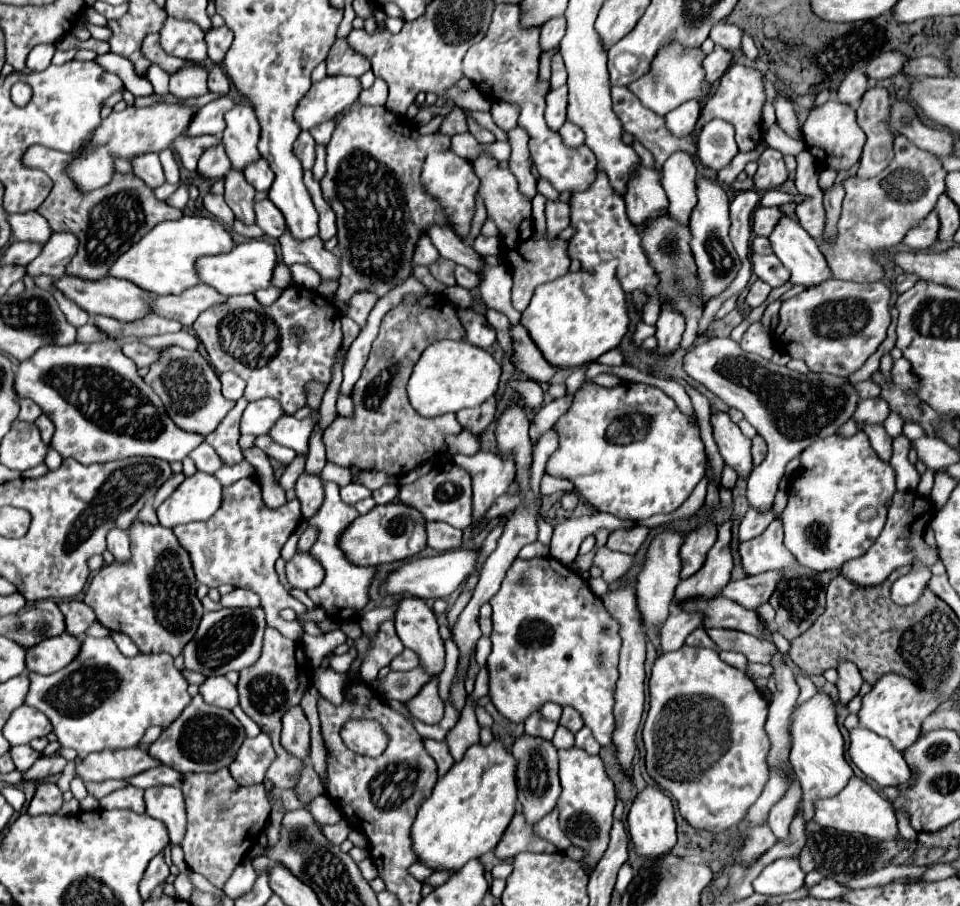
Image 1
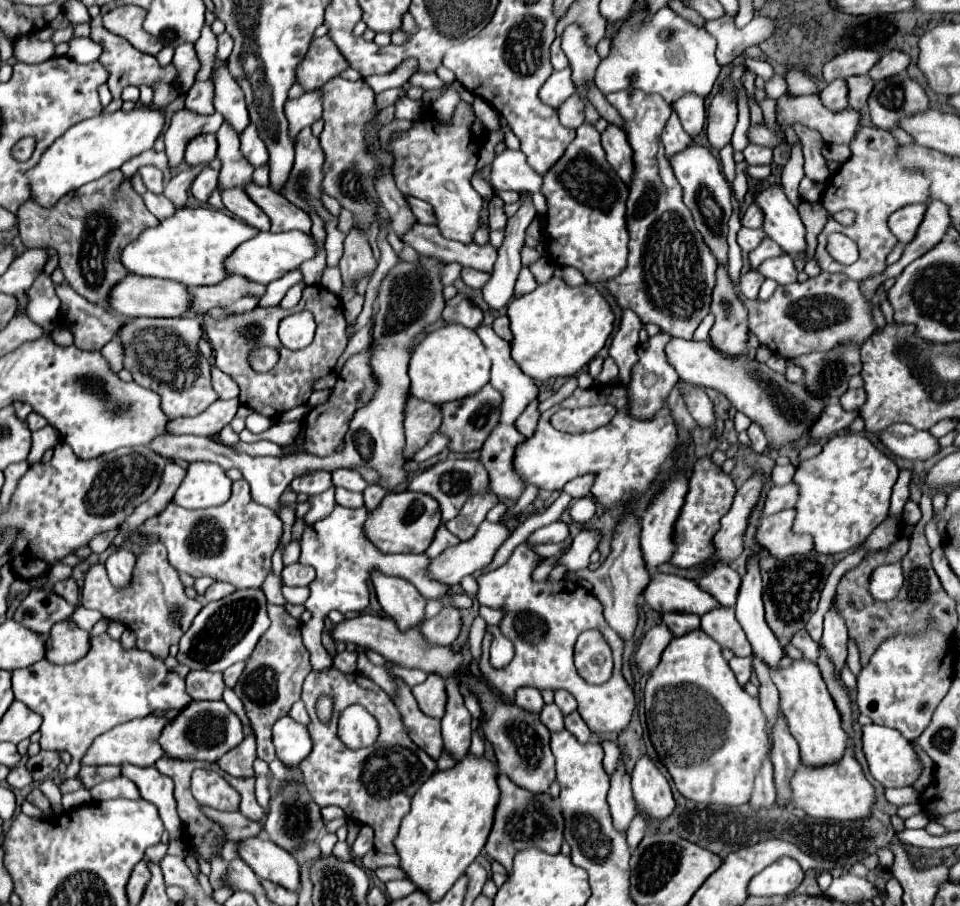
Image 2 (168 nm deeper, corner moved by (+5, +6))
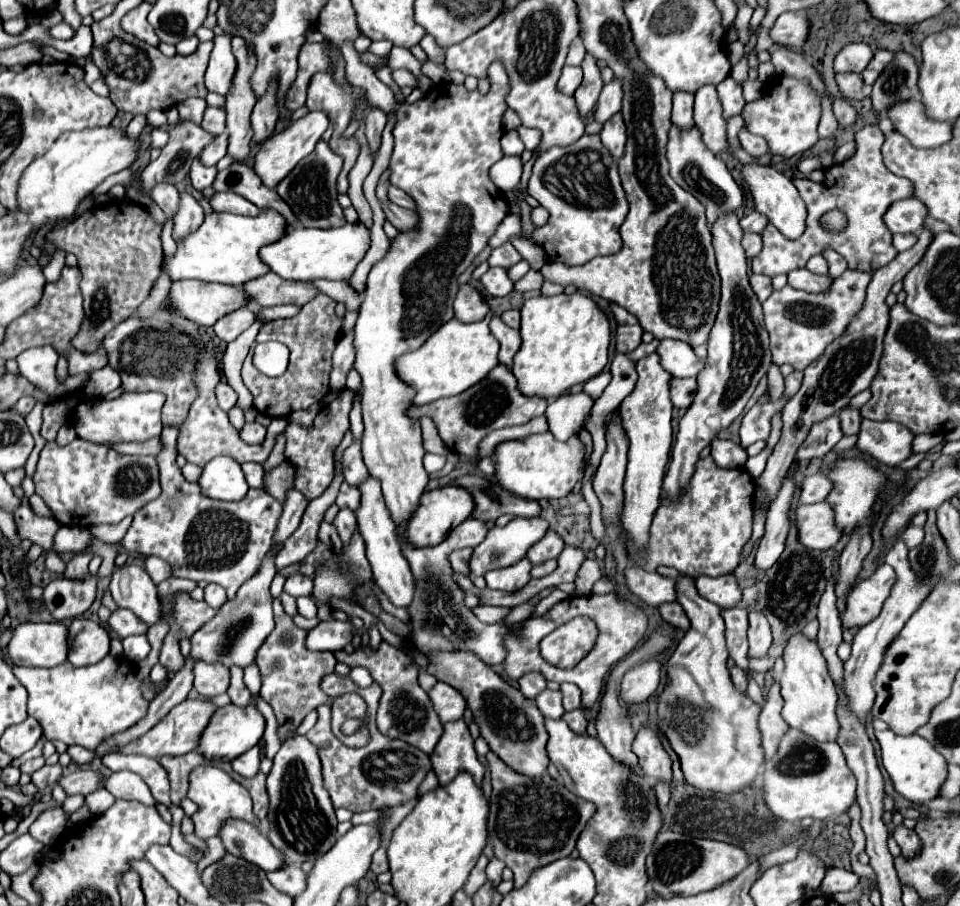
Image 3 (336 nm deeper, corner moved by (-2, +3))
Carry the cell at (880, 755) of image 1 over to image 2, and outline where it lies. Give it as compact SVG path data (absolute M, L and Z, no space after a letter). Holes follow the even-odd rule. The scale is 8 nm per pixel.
M862 726L862 752L866 756L870 774L884 786L884 788L896 788L896 786L910 786L914 784L914 780L918 778L922 764L914 752L912 742L902 740L902 736L898 736L898 732L894 732L892 728L884 728L884 726Z

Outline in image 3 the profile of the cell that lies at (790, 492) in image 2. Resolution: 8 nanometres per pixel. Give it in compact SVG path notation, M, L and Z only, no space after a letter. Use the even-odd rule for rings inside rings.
M821 473L813 475L813 477L807 477L803 481L803 487L801 487L801 497L799 497L799 503L819 503L819 501L825 501L827 495L831 493L833 489L833 481Z

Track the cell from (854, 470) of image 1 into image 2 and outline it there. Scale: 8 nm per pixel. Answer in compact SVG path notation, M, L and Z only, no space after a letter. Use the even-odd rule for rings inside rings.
M838 434L830 438L814 460L796 468L798 484L794 534L808 534L816 554L834 556L860 546L870 532L888 516L892 486L898 466L862 434Z

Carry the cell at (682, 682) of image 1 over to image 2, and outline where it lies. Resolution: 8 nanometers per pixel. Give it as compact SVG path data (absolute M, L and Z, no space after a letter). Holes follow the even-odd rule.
M702 630L674 638L664 650L662 660L650 672L644 688L646 724L660 762L670 772L678 792L698 804L742 806L752 796L752 784L768 754L766 716L758 698L750 696L736 680L732 668L722 658L722 648Z

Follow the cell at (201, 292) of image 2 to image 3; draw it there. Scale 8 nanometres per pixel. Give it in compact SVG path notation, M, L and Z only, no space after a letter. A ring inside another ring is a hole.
M267 273L243 285L249 291L251 307L273 307L273 305L297 305L303 307L319 295L319 289L307 281L287 281L277 273Z

